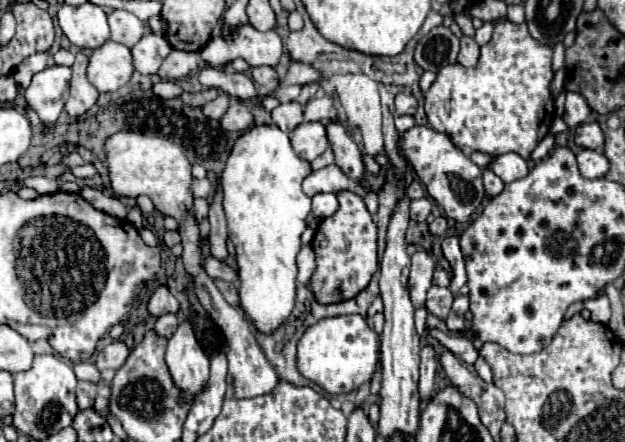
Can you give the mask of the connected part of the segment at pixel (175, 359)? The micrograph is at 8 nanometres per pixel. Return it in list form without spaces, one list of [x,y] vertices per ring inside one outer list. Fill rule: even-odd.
[[[190,320],[180,322],[172,338],[168,340],[166,364],[174,378],[174,384],[184,390],[184,400],[194,400],[194,396],[204,390],[208,382],[210,362],[200,348]]]

